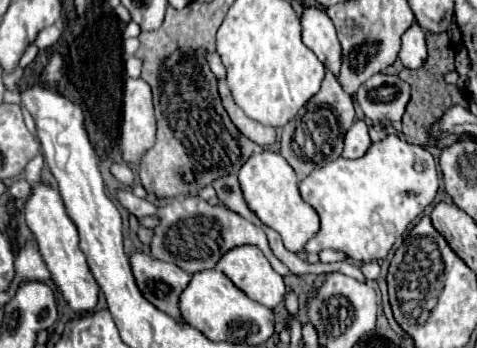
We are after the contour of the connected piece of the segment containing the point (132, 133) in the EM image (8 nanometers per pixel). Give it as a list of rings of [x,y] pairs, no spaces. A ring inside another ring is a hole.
[[[127,79],[123,91],[123,123],[119,147],[129,163],[137,163],[141,155],[155,143],[155,115],[151,87],[143,79]]]

